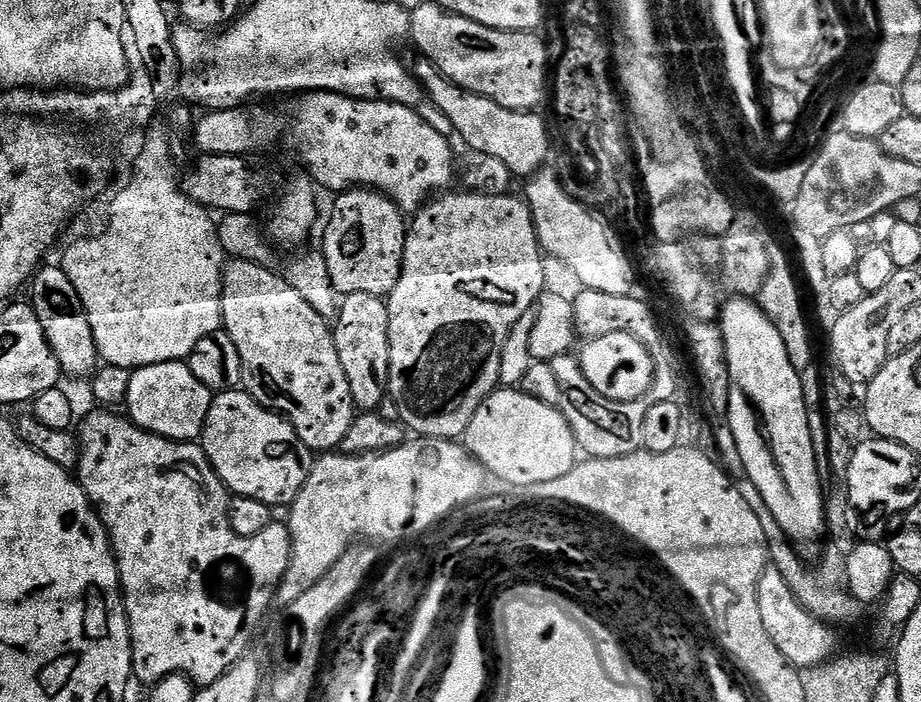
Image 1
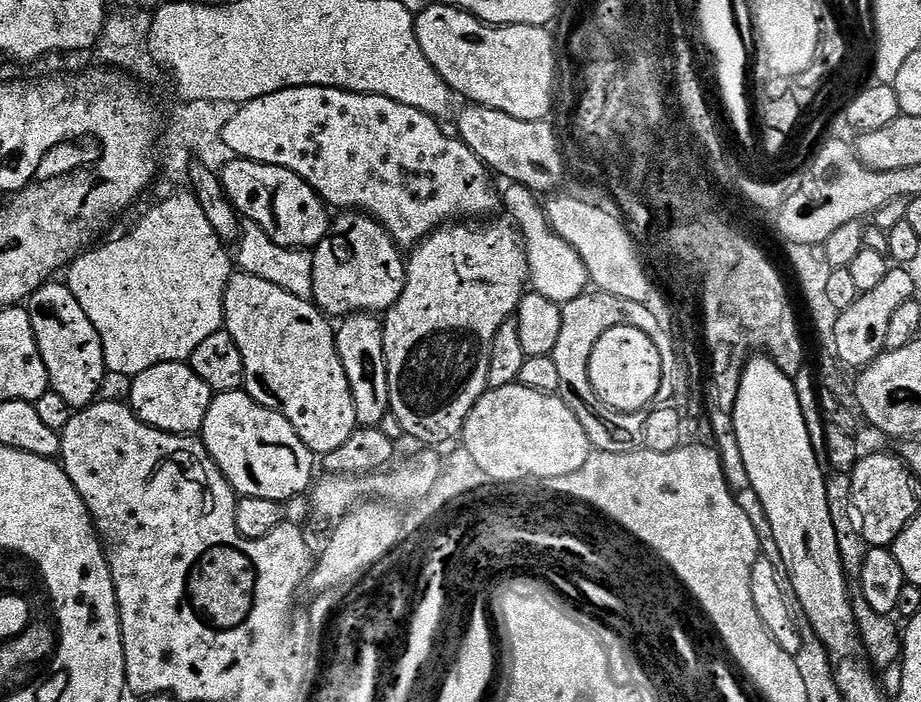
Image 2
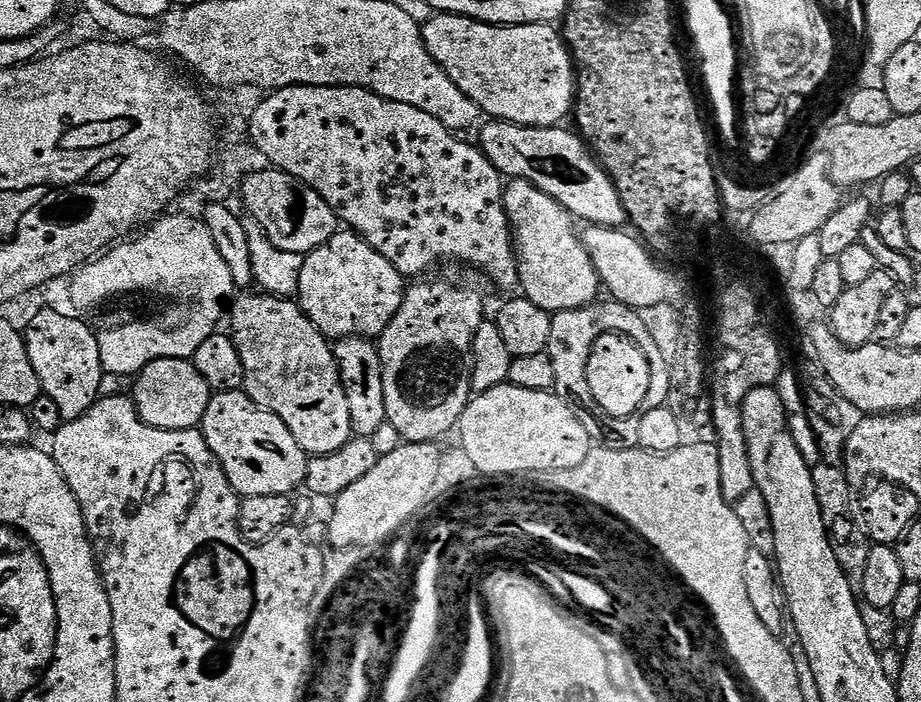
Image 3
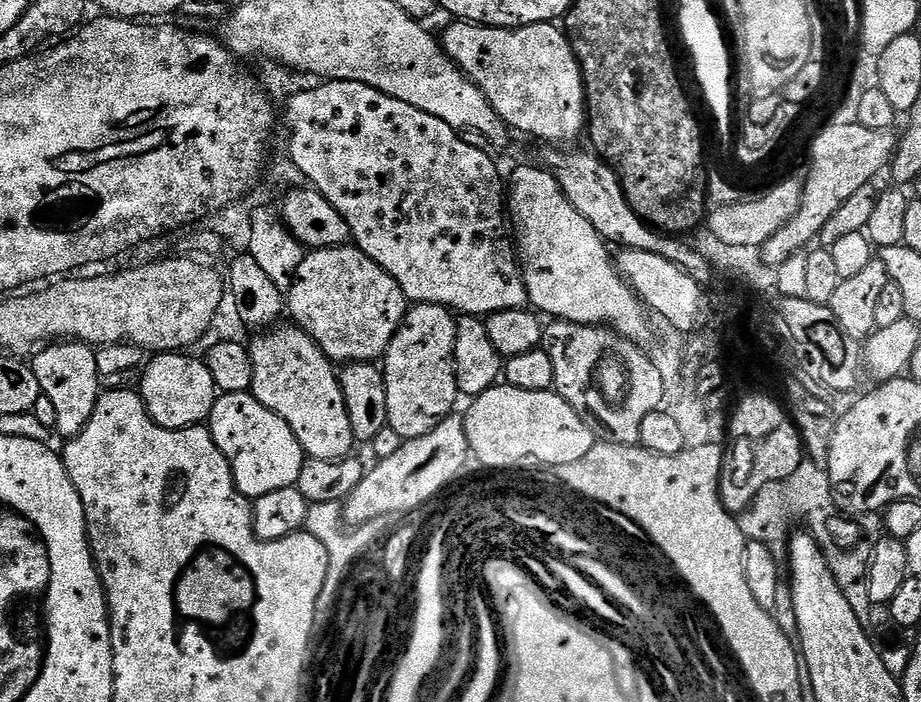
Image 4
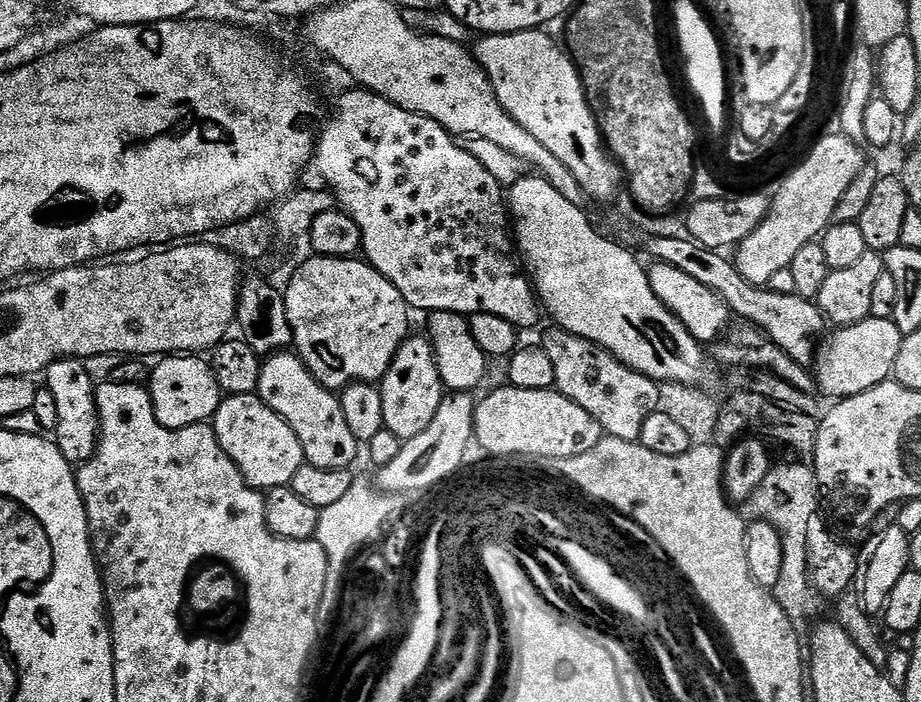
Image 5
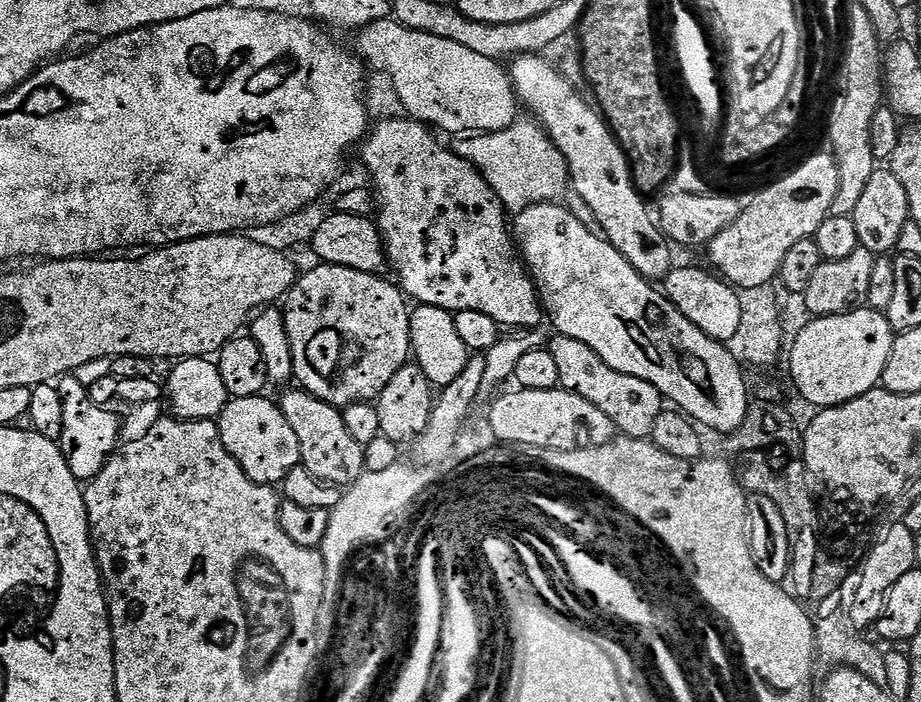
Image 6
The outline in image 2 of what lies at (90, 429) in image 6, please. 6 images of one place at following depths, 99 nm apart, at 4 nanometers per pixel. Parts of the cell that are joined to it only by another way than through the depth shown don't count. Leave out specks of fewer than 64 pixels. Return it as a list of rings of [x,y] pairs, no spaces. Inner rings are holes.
[[[56,280],[43,284],[26,302],[30,314],[31,329],[34,330],[36,346],[42,354],[43,365],[46,366],[48,383],[51,391],[56,392],[60,398],[73,410],[87,407],[99,395],[99,385],[107,372],[105,357],[101,340],[93,328],[92,322],[87,318],[82,306],[73,296],[65,283]]]

